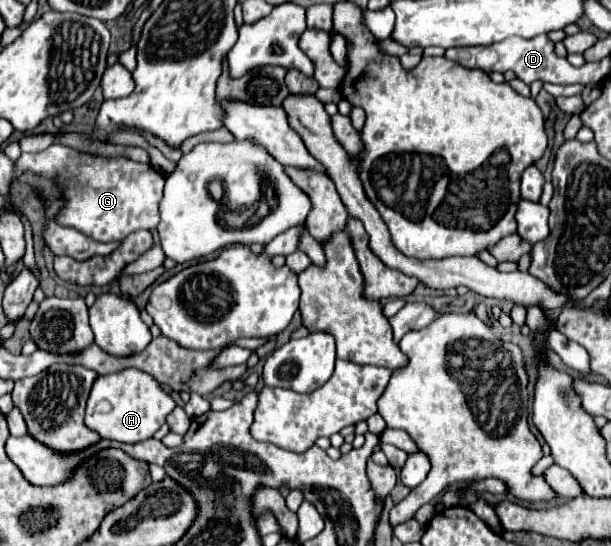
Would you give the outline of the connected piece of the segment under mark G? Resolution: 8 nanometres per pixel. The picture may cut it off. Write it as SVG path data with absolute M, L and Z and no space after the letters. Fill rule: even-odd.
M53 143L41 153L23 153L17 161L17 169L31 169L39 175L57 177L65 199L65 207L59 211L57 221L67 227L77 227L95 241L123 241L129 233L139 229L155 229L159 223L159 201L163 197L165 177L151 165L135 163L123 157L107 159L81 155L71 147Z

